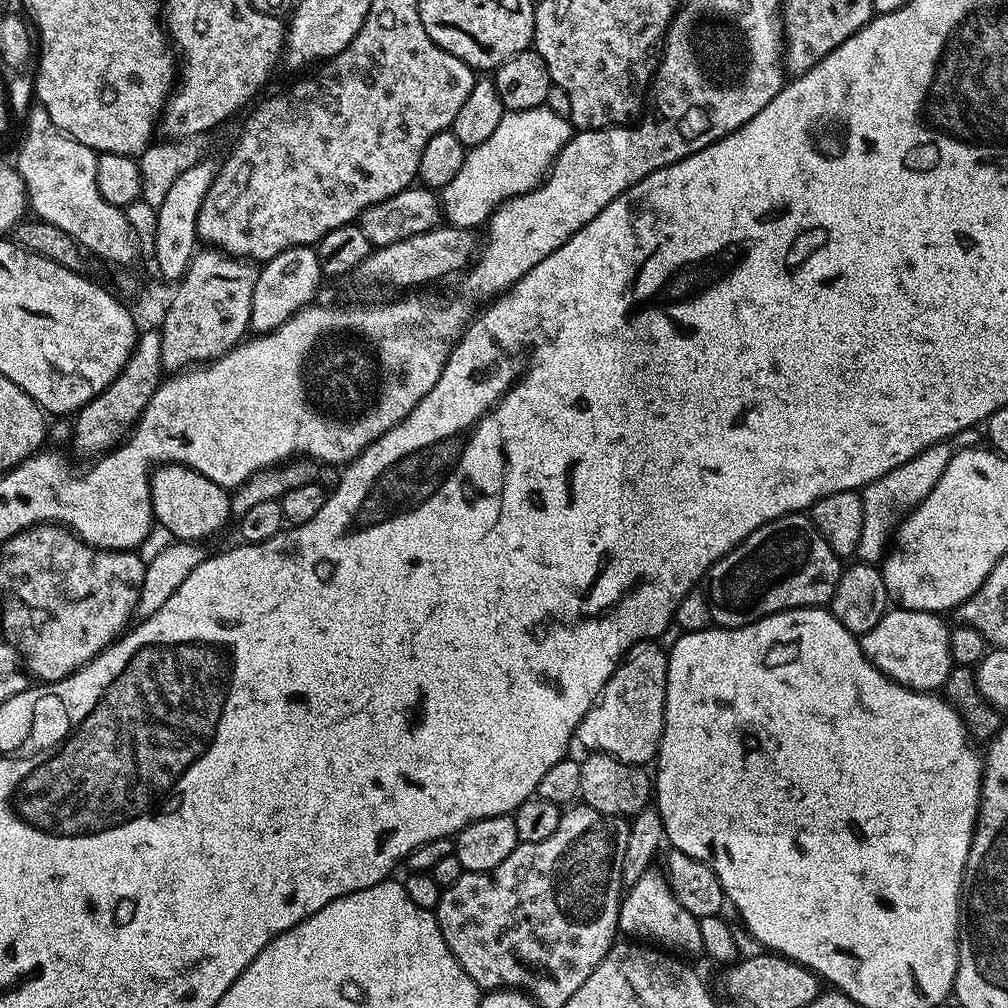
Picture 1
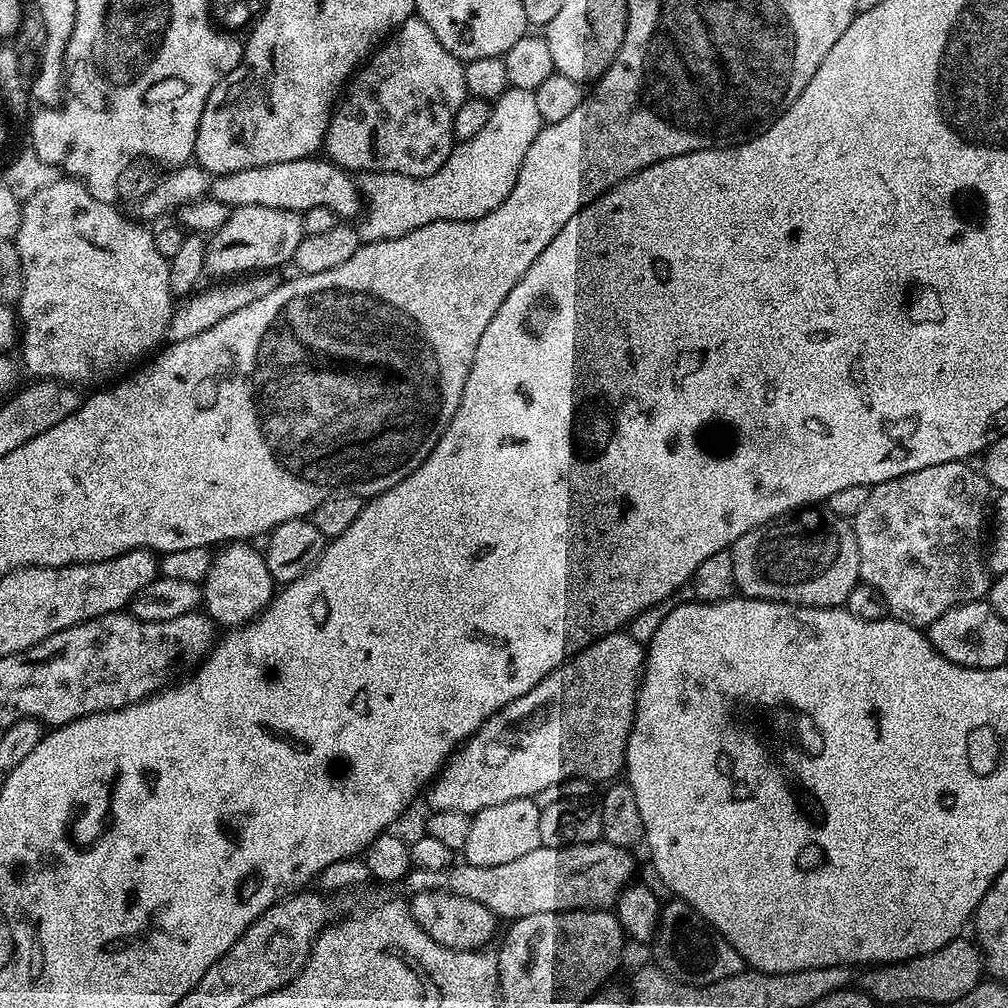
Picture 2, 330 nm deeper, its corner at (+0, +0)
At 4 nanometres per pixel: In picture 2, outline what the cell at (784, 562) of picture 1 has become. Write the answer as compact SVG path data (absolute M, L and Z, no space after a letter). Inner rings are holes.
M805 506L797 511L788 513L787 516L773 523L760 524L754 530L750 530L746 534L739 536L733 542L730 551L734 558L734 582L736 583L737 593L741 597L750 600L777 600L783 604L798 604L805 608L839 608L847 605L850 598L850 590L854 590L854 586L861 583L856 529L849 521L838 518L838 514L834 514L826 506Z

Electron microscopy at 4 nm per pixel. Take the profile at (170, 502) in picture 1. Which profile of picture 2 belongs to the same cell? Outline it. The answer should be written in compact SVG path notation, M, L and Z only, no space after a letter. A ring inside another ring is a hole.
M228 542L212 557L212 565L202 585L202 602L208 618L217 625L224 625L221 627L233 628L247 624L257 618L275 596L276 588L270 570L266 570L263 551L259 547L252 547L256 546L248 542Z

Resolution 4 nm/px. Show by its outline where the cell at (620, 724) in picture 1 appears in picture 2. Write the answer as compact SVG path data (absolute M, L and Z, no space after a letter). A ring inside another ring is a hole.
M627 631L601 636L570 660L558 666L530 694L514 698L505 708L486 718L470 739L464 741L428 785L429 809L432 812L458 811L471 814L486 810L486 806L499 806L514 798L534 798L546 786L563 780L583 778L593 782L611 781L621 775L632 723L636 717L636 696L644 679L646 648L628 635Z

